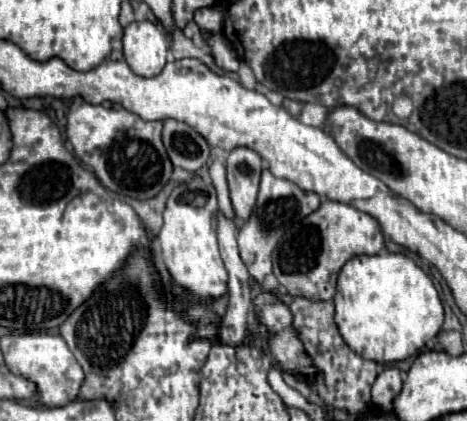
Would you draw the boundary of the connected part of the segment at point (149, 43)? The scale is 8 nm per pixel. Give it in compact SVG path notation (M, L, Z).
M131 22L123 34L123 54L131 70L139 76L157 76L167 58L167 36L165 32L149 22Z

